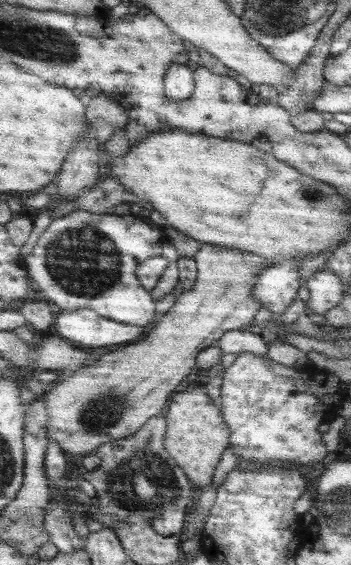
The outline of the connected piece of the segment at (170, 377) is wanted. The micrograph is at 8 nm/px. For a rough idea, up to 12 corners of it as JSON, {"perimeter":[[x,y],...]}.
{"perimeter":[[203,245],[197,285],[145,341],[41,397],[85,459],[163,411],[205,349],[243,331],[277,263]]}

